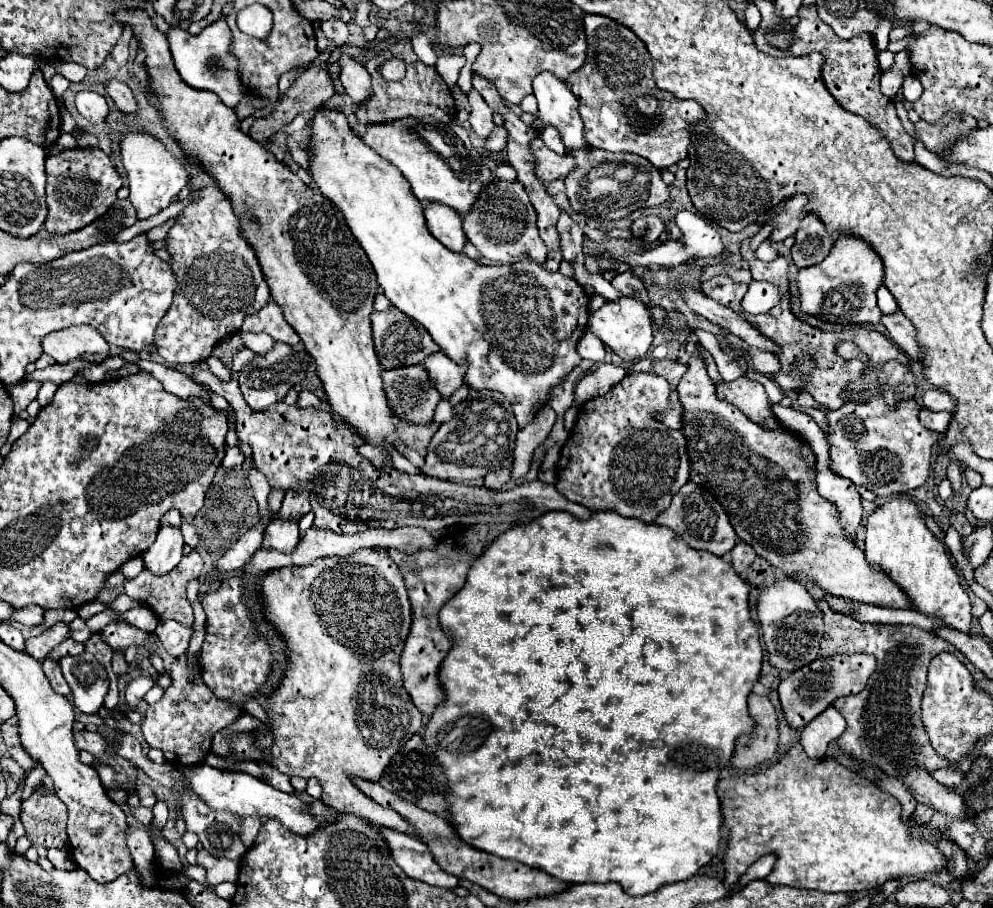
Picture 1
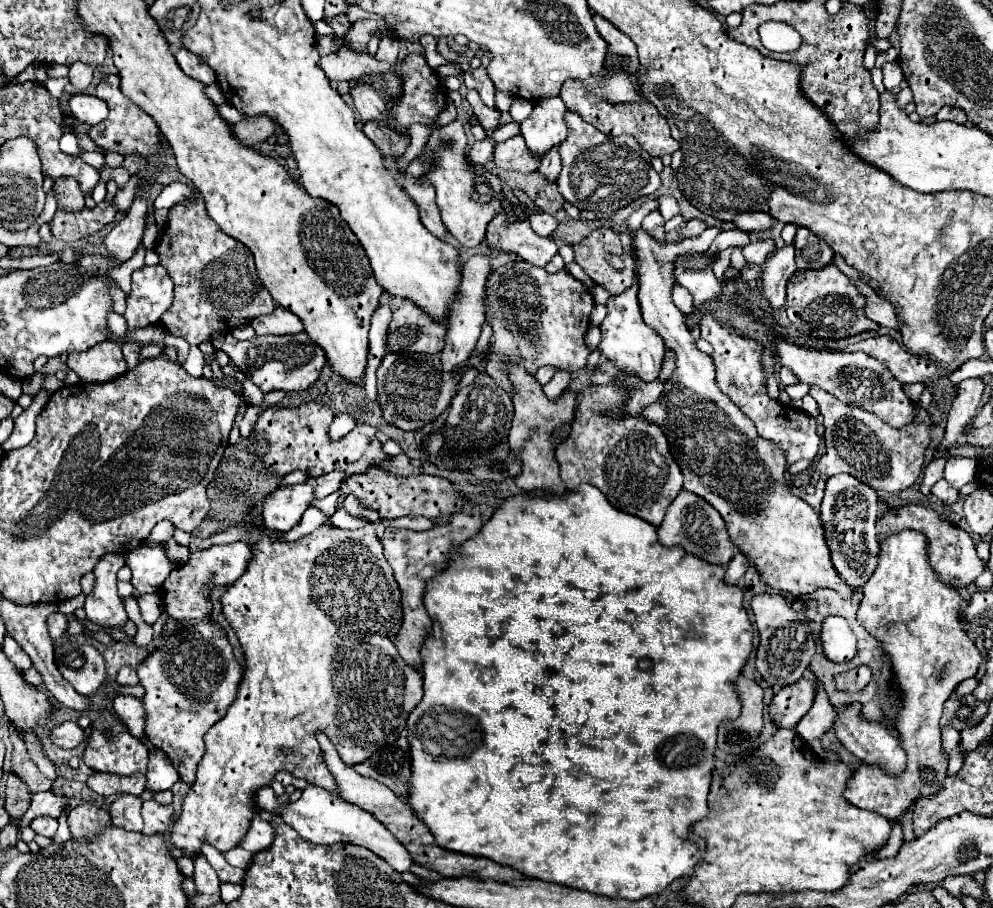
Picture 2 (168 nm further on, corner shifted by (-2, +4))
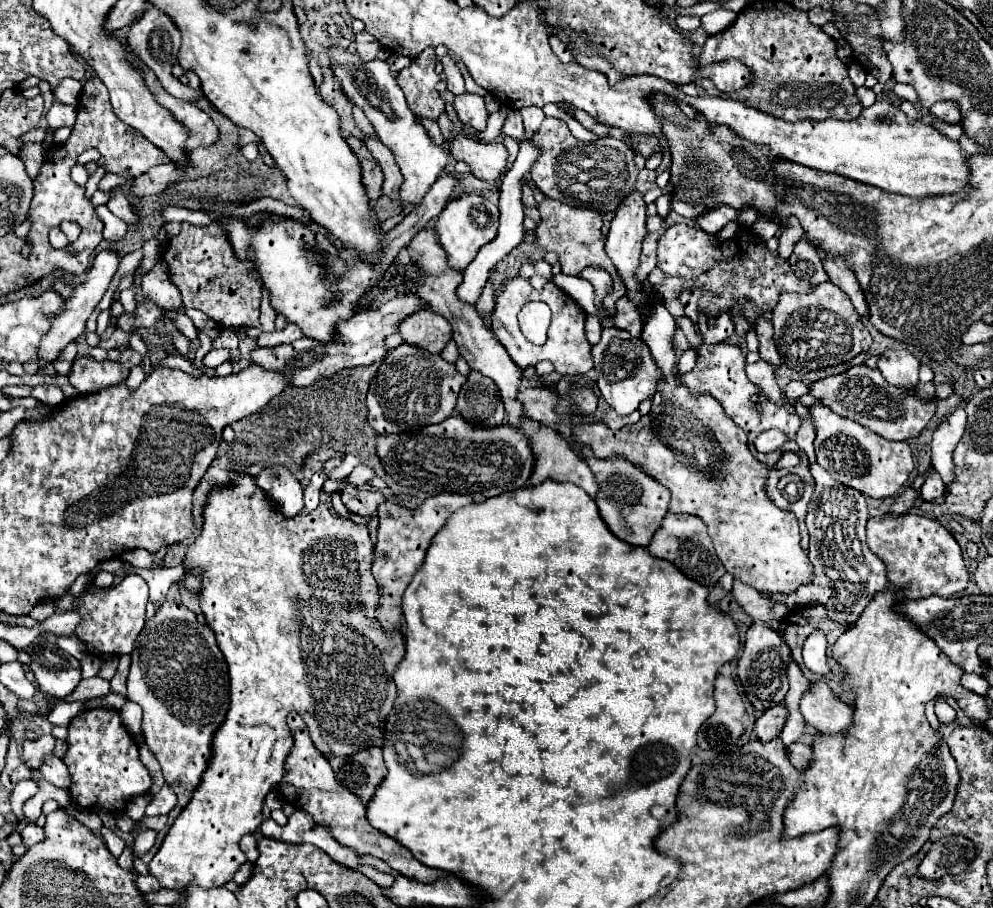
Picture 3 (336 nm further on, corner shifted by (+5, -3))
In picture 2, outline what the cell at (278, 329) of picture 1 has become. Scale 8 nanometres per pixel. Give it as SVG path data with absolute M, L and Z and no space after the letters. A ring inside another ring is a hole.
M278 306L272 314L268 316L258 316L252 322L252 328L262 336L262 334L298 334L304 328L300 326L300 318L294 316L290 310Z

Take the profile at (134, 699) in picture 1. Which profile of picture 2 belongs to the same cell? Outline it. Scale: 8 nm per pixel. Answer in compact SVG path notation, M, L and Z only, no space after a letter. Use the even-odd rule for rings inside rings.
M130 666L120 668L120 672L118 672L118 676L116 676L116 682L118 682L120 686L134 686L134 684L138 684L136 670L130 668Z

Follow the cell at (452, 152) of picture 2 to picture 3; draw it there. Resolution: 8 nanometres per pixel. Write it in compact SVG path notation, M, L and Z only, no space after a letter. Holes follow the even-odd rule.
M469 195L469 197L461 197L461 199L455 199L455 201L449 201L447 207L443 209L443 213L439 215L439 221L437 221L439 243L441 243L441 247L447 253L449 267L457 269L457 271L463 271L475 259L477 251L483 245L487 245L489 241L495 239L497 227L499 227L499 209L497 209L497 205L489 203L487 199L477 197L477 195ZM473 209L481 209L481 211L485 211L489 215L489 223L485 227L477 227L473 223L473 217L471 217Z

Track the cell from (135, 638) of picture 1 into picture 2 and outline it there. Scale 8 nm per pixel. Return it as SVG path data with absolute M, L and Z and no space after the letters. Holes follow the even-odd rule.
M110 554L104 556L98 562L98 568L94 568L96 574L96 586L92 594L86 596L86 618L94 620L96 624L110 626L110 628L122 628L130 620L122 600L118 596L116 572L126 564L124 556L120 554Z

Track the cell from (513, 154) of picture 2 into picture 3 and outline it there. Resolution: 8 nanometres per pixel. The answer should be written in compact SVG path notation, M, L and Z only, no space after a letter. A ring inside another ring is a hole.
M461 133L451 139L449 153L455 161L467 163L477 179L491 183L501 177L507 163L507 149L501 143L473 141Z

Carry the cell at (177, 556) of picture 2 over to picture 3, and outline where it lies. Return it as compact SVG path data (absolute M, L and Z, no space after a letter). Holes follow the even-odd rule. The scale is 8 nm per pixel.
M129 551L125 555L119 557L121 561L133 565L133 567L143 567L143 569L153 569L153 553L147 553L147 551Z

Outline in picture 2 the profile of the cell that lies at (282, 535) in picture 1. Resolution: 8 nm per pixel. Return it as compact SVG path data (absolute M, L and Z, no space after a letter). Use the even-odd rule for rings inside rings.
M294 484L278 488L264 498L262 520L270 530L290 530L298 524L306 508L314 502L314 490L310 484Z

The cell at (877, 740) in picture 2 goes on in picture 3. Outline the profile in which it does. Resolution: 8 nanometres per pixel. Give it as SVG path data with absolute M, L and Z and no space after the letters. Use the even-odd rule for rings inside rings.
M823 679L811 681L799 701L799 711L821 733L837 733L851 723L851 707L841 703Z

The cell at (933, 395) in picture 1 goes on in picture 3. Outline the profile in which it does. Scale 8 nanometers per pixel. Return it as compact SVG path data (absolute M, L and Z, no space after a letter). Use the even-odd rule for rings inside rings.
M895 345L883 351L877 369L889 383L907 391L911 391L919 383L919 359L905 345Z

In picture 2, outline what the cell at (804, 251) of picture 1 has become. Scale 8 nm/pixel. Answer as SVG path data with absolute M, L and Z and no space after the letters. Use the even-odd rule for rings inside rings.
M804 226L798 228L794 246L796 246L796 266L800 270L822 268L830 264L834 258L834 250L828 244L824 244L812 230Z

